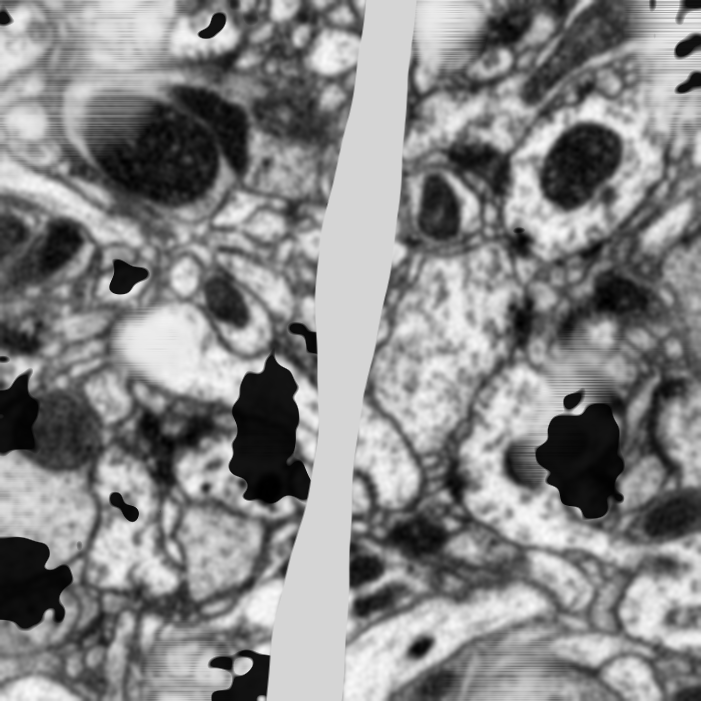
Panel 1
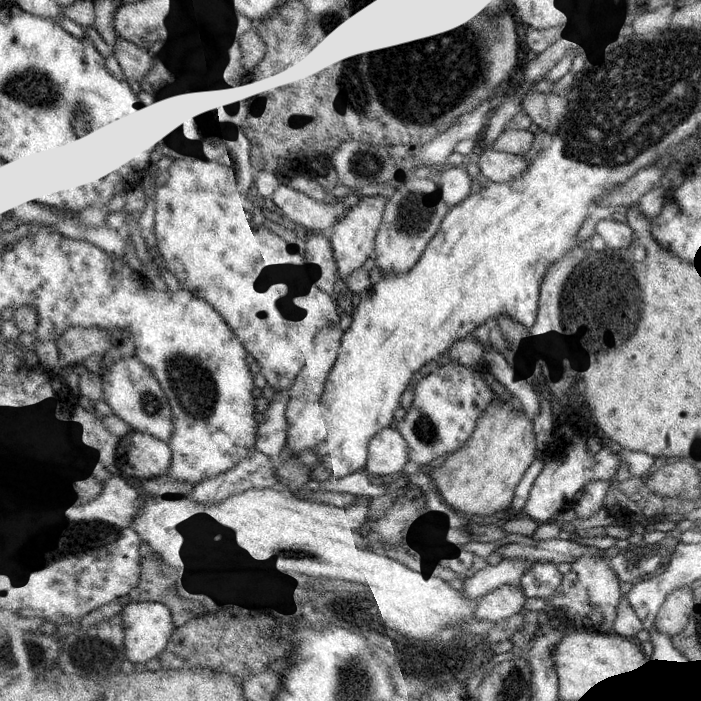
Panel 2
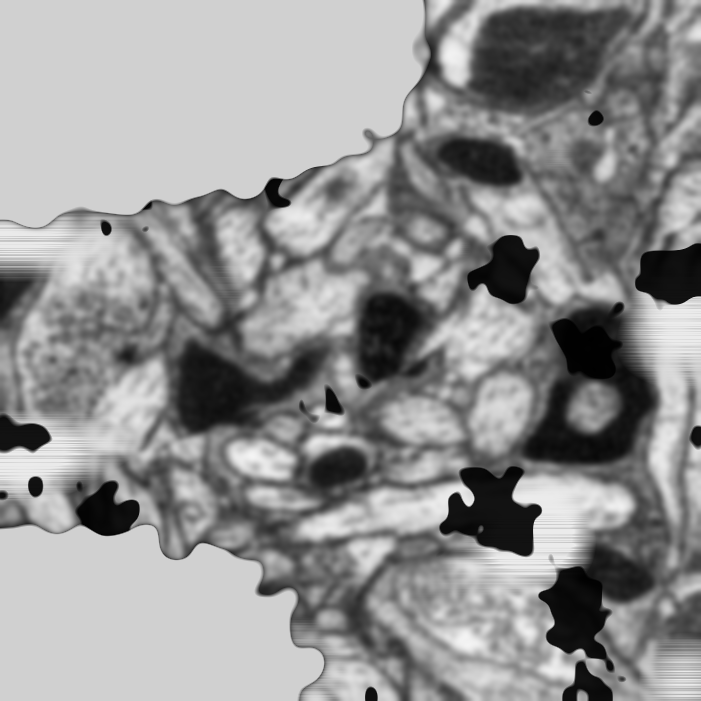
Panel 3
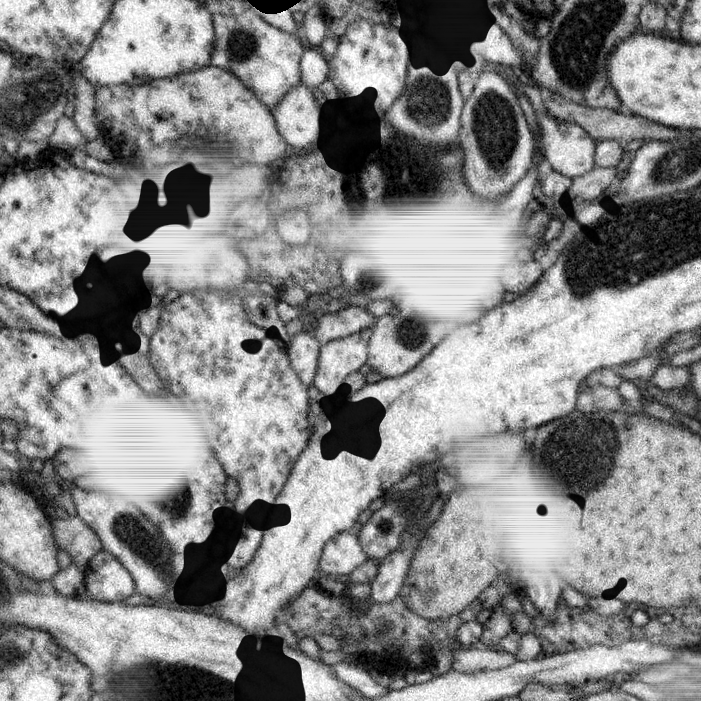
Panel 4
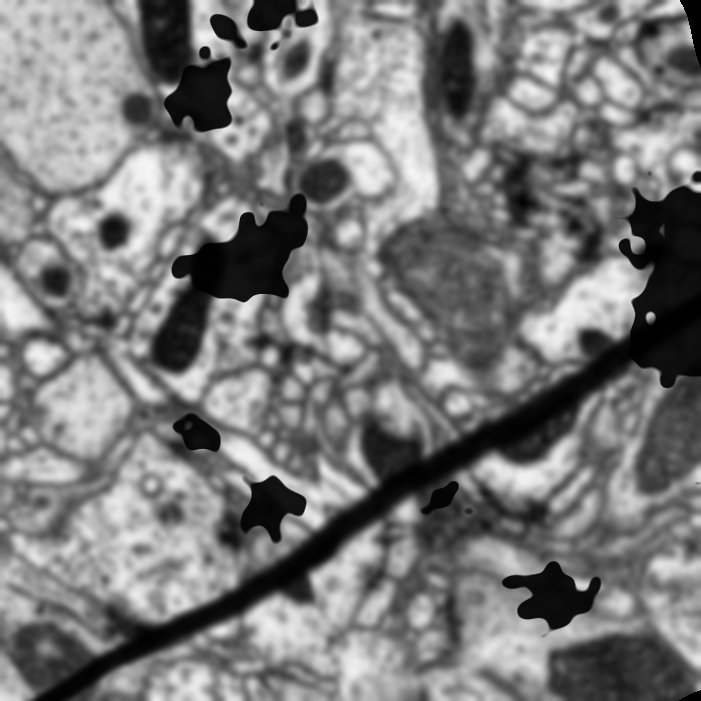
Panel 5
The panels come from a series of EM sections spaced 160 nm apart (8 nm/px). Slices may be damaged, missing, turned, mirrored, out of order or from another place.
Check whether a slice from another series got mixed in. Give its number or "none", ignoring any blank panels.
3

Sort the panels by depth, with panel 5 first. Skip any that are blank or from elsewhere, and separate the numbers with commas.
5, 1, 2, 4

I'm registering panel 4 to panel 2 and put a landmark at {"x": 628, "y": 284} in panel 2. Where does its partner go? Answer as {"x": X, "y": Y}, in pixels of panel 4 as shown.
{"x": 613, "y": 444}

